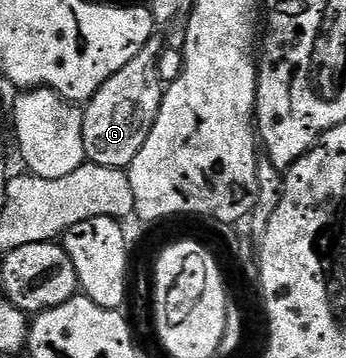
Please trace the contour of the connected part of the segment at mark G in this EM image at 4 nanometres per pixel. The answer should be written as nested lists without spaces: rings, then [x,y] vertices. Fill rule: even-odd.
[[[152,34],[145,47],[121,71],[109,75],[109,79],[105,79],[91,100],[86,102],[82,110],[83,135],[85,155],[90,164],[126,171],[133,159],[137,159],[137,151],[145,147],[145,139],[149,139],[149,131],[153,131],[165,92],[159,59],[167,45],[159,36]]]

